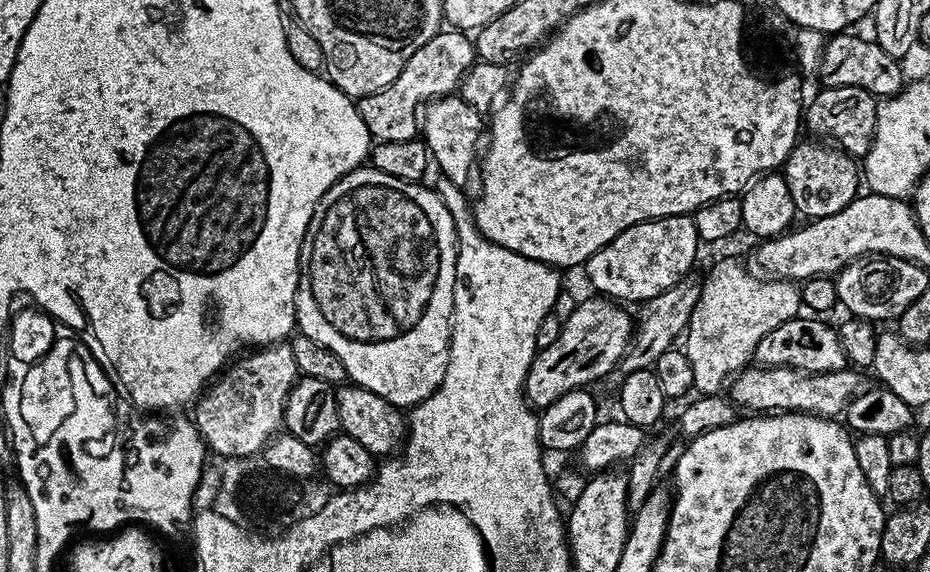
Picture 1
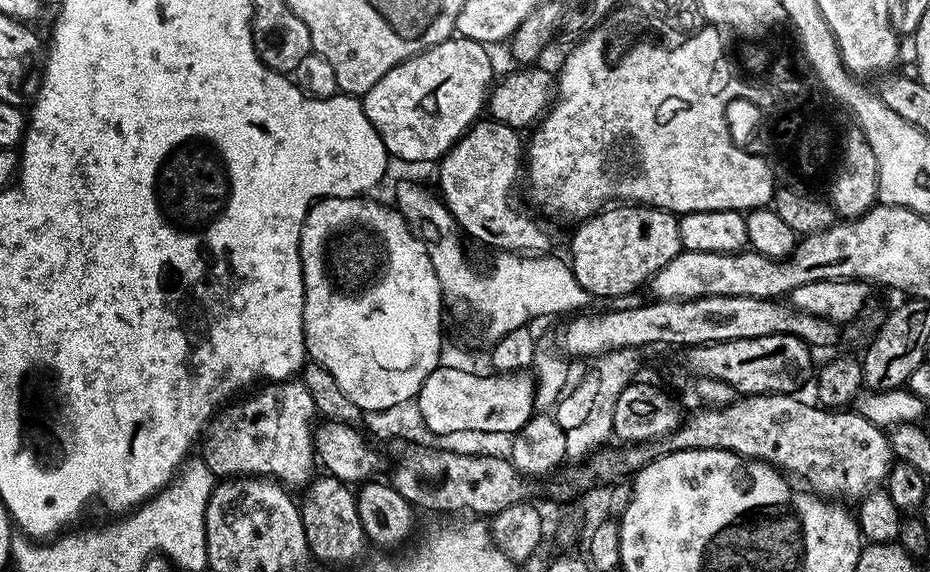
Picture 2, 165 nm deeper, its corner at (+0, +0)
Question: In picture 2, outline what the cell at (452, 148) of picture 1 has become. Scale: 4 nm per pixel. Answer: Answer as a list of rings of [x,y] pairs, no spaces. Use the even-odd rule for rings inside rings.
[[[481,118],[461,136],[459,143],[455,145],[439,161],[440,189],[439,193],[447,204],[453,221],[462,229],[465,237],[473,236],[480,244],[488,248],[500,248],[501,253],[515,252],[530,256],[543,256],[551,253],[552,236],[548,233],[549,225],[543,219],[535,220],[534,217],[524,217],[518,209],[512,205],[512,191],[516,188],[516,179],[522,176],[522,144],[520,148],[521,133],[506,124],[491,118]]]

